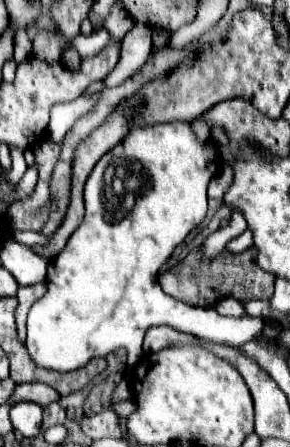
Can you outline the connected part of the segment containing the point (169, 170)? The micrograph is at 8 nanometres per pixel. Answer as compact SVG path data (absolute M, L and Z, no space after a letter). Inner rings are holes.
M172 121L160 125L146 125L132 129L118 147L110 149L92 169L84 185L84 219L80 227L70 235L60 257L48 265L46 287L48 293L38 299L28 313L28 339L26 347L30 357L44 369L76 371L82 369L94 357L106 357L116 349L128 351L128 365L134 367L142 353L144 333L154 325L170 325L174 329L194 333L208 341L216 341L230 347L242 347L252 341L256 333L262 333L264 321L256 317L220 317L216 309L198 309L180 303L166 295L158 283L158 269L170 259L176 245L200 225L206 217L206 189L212 177L220 171L220 155L214 143L200 145L190 129L188 121ZM112 161L130 161L132 177L140 179L142 187L134 197L134 205L124 213L124 205L104 199L104 173Z

